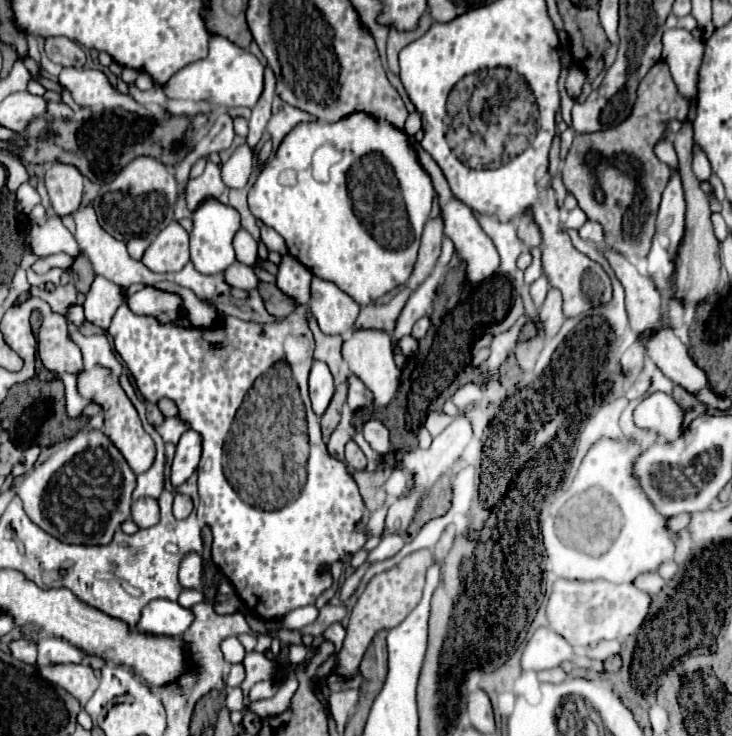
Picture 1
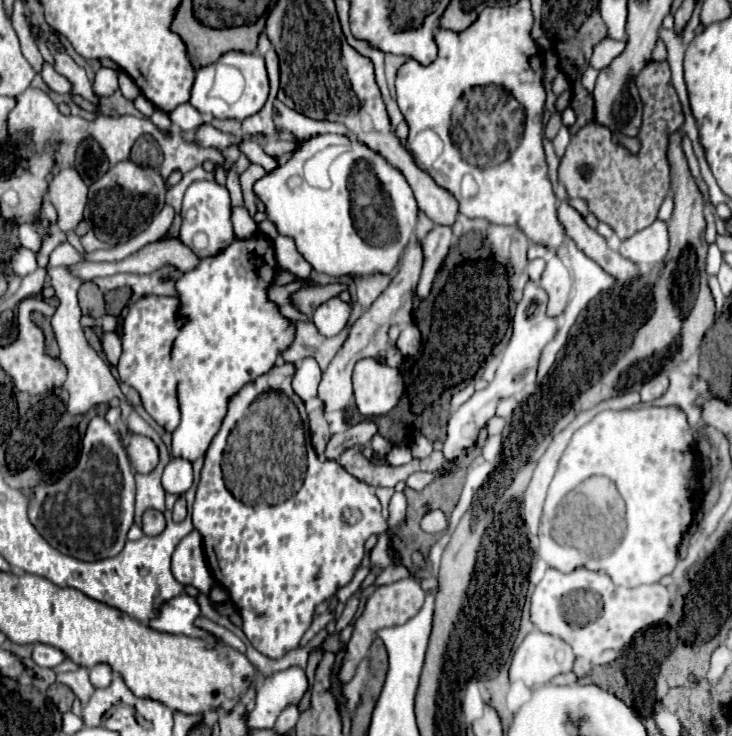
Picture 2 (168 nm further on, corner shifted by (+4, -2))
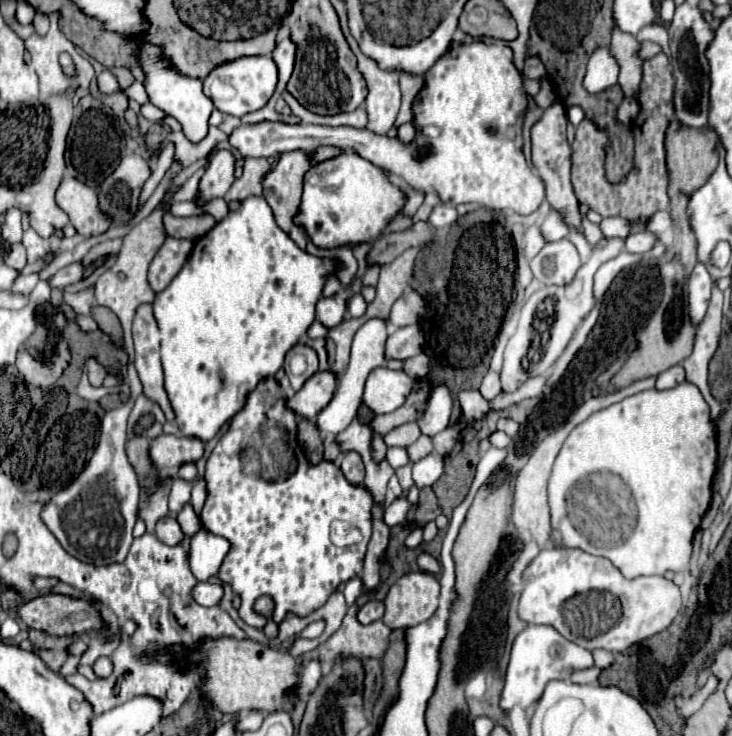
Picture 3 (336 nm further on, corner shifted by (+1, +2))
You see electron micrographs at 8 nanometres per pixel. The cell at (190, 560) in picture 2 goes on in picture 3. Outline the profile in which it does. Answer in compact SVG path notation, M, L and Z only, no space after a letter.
M199 480L199 482L195 482L195 486L193 486L193 494L191 494L191 504L193 504L193 510L195 510L197 516L201 516L203 502L205 502L205 482Z

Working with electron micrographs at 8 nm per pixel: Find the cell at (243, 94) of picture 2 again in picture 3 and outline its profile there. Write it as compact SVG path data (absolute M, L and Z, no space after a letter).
M243 56L239 60L215 66L209 72L209 76L203 78L203 94L213 100L219 112L237 118L263 108L273 96L275 86L277 86L277 66L271 56Z

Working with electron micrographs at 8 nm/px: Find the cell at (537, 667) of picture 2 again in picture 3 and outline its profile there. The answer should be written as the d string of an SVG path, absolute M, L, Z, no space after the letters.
M529 624L513 642L511 660L507 666L507 680L501 694L501 708L511 710L515 704L529 708L539 700L549 680L565 680L571 672L583 670L589 666L593 666L593 656L589 650L569 642L551 626Z

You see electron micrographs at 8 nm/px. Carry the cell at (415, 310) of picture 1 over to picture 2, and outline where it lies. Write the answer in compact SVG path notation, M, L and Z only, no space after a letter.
M436 224L426 238L422 240L422 254L424 254L424 266L422 266L422 274L420 274L420 282L418 282L418 290L416 294L420 298L428 296L434 276L438 272L438 268L442 266L448 248L452 244L452 228L450 226L440 226Z

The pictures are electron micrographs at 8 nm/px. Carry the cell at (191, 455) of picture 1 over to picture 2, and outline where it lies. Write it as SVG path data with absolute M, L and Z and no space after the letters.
M262 236L262 238L246 238L246 240L242 240L242 238L234 238L224 250L220 250L220 252L214 254L214 256L206 256L206 258L202 258L194 270L184 272L184 274L176 280L176 296L178 296L178 300L180 300L178 316L184 318L184 324L182 324L180 330L178 330L178 336L176 336L176 340L174 340L174 344L172 344L172 352L170 352L170 356L172 356L172 364L174 364L176 374L178 374L178 386L176 386L176 392L178 392L180 412L182 412L180 426L172 432L172 456L174 456L174 458L186 458L186 460L194 462L194 460L200 458L202 454L206 454L206 450L208 450L212 438L214 438L216 432L220 430L220 424L222 424L222 420L224 420L224 416L226 416L230 398L232 398L242 386L246 386L248 382L252 382L252 380L256 380L258 376L266 374L266 372L276 364L278 356L292 344L294 334L296 334L294 322L292 322L290 318L282 316L280 310L278 310L278 306L268 298L268 288L272 286L276 274L278 274L278 262L276 262L276 254L274 254L274 244L272 244L270 238L264 238L264 236Z

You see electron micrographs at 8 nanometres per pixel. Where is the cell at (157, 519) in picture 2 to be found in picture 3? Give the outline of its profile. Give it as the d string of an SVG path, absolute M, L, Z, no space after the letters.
M163 516L163 520L159 520L159 524L155 526L155 534L161 542L165 542L169 546L177 544L183 538L183 532L181 532L177 520L171 516Z

